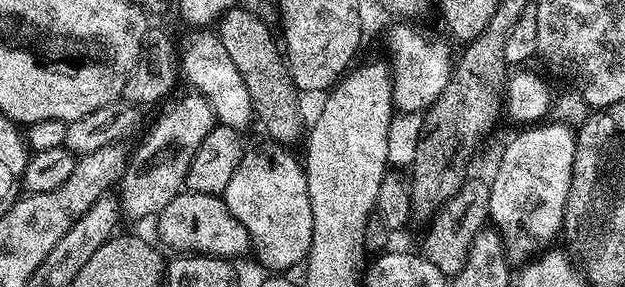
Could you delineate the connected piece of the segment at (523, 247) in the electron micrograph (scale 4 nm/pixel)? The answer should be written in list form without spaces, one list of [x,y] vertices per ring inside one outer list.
[[[554,122],[551,126],[533,124],[517,134],[505,146],[497,162],[497,175],[489,182],[489,222],[505,246],[510,263],[525,264],[550,249],[562,233],[561,225],[567,208],[567,192],[571,192],[571,172],[575,164],[576,133],[568,125]]]

